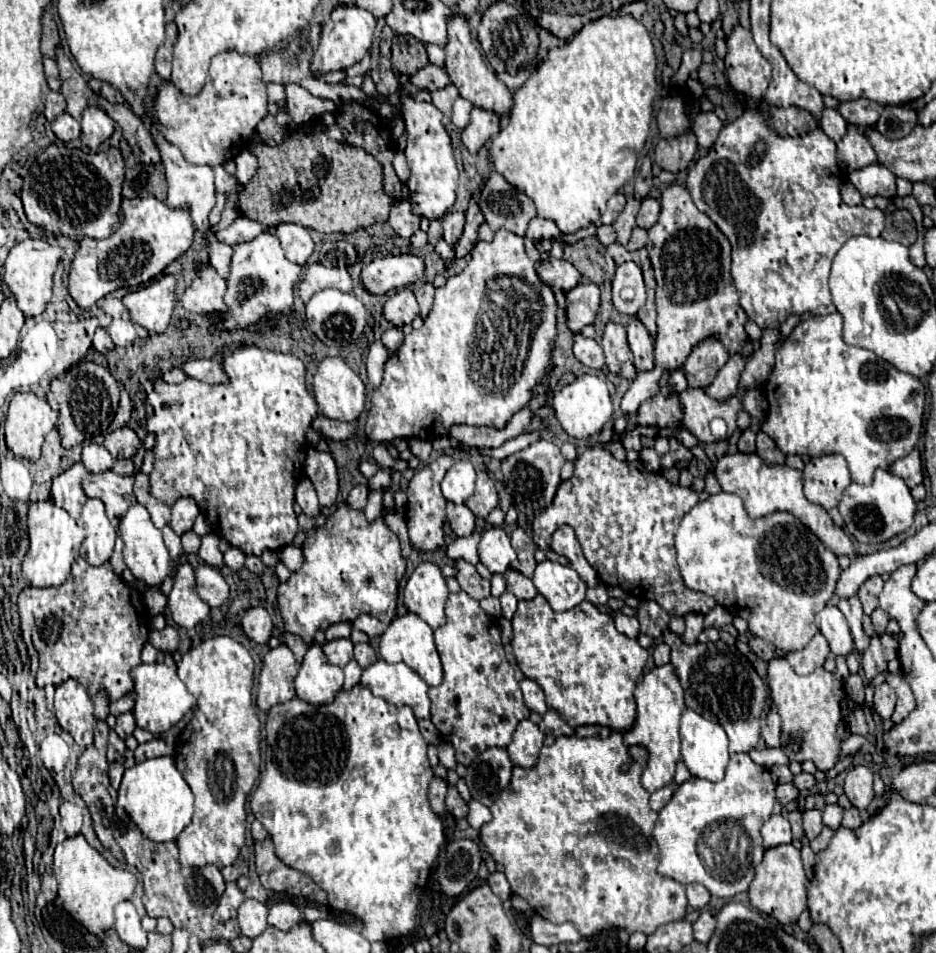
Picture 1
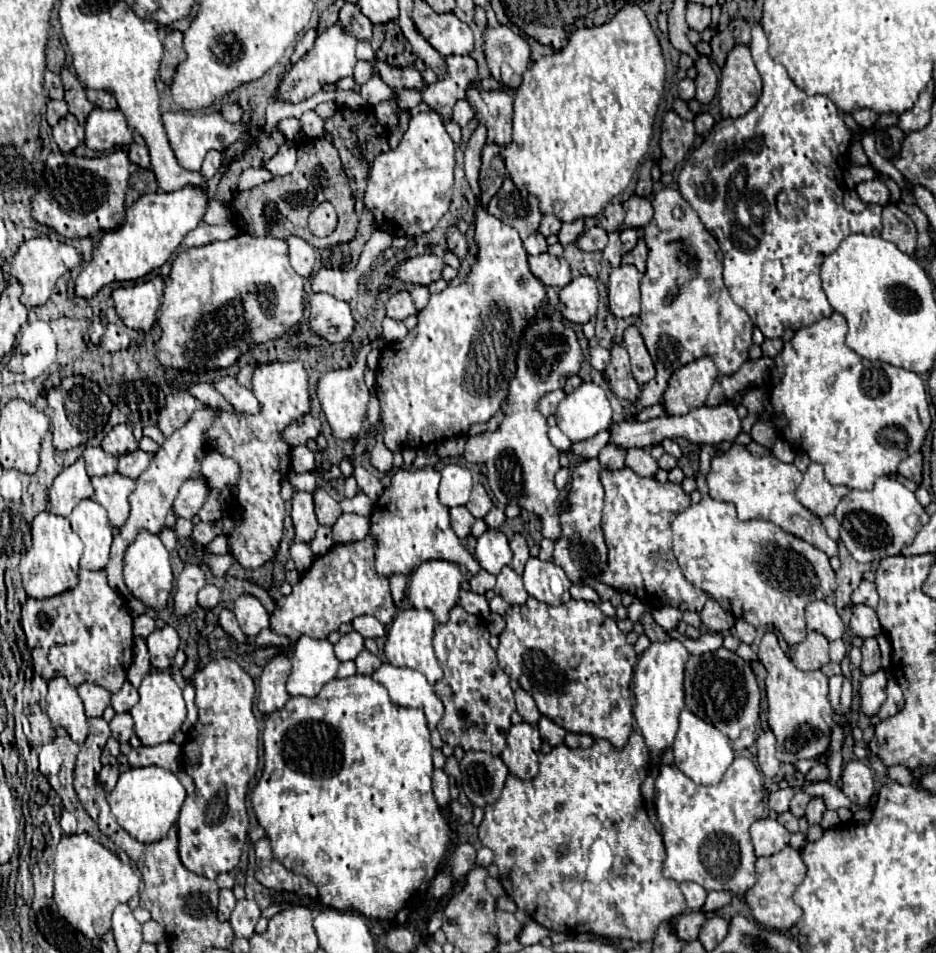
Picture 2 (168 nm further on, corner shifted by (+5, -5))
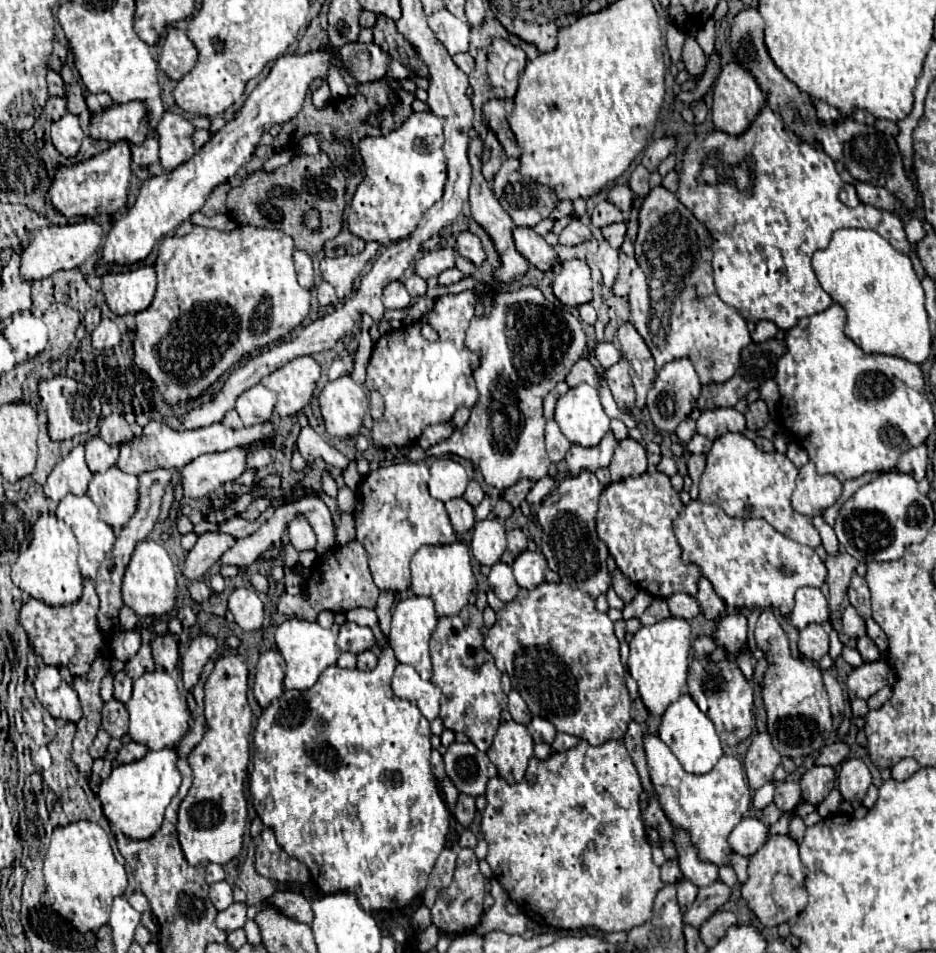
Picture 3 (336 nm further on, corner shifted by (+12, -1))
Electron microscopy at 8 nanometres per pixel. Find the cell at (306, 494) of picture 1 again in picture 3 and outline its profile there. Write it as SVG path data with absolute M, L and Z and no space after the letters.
M299 514L295 520L291 520L287 530L289 530L289 542L295 546L295 550L313 550L315 548L315 544L317 544L315 532L305 516Z

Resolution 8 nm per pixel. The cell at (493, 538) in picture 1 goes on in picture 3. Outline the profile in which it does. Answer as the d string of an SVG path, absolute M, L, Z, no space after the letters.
M481 520L473 528L471 552L481 566L493 566L505 552L505 528L497 520Z

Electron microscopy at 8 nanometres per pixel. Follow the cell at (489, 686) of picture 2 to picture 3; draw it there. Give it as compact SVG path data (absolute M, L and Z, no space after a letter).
M467 604L459 614L437 620L437 628L431 636L431 682L441 688L441 712L443 726L451 732L463 732L479 750L487 752L493 744L499 716L507 708L507 696L501 688L501 672L497 670L493 656L483 648L483 618L481 612Z

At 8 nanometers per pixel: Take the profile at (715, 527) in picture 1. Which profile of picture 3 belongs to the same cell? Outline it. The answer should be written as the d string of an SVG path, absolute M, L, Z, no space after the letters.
M691 500L683 506L683 510L673 520L673 532L677 538L677 544L681 548L681 560L685 564L693 564L699 568L701 576L705 576L717 596L731 608L737 610L751 610L751 608L773 608L783 618L787 618L793 610L793 596L803 586L815 586L821 588L827 580L827 568L817 556L815 548L803 546L781 532L777 532L773 526L769 526L761 518L731 518L725 514L725 510L717 504L705 504L701 500Z

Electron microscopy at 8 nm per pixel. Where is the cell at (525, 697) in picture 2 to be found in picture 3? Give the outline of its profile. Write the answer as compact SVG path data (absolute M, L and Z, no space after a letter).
M511 690L509 692L509 712L511 712L511 718L515 720L515 722L521 722L521 724L529 724L531 722L531 712L529 712L529 708L527 708L527 704L525 704L525 700L517 694L517 690Z

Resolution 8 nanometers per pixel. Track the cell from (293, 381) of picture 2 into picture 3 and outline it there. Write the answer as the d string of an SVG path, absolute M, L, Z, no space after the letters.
M301 356L265 376L261 384L277 394L273 412L285 418L297 414L309 404L319 376L321 366L311 356Z

